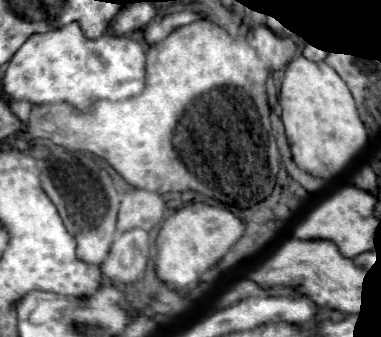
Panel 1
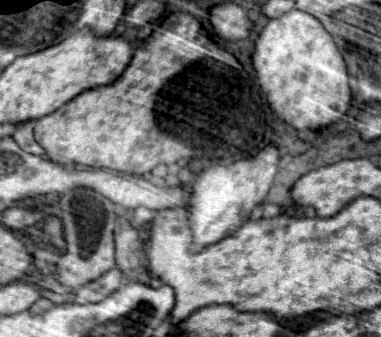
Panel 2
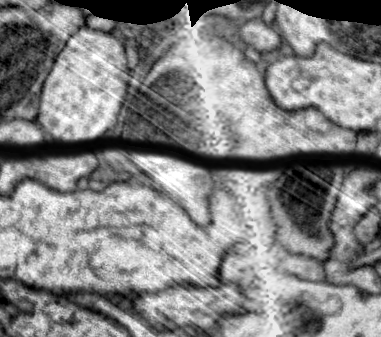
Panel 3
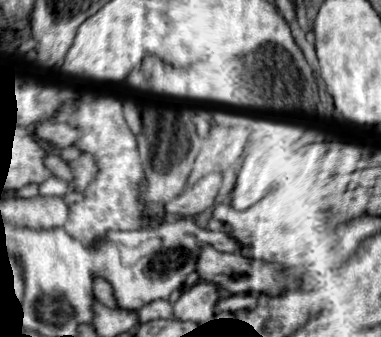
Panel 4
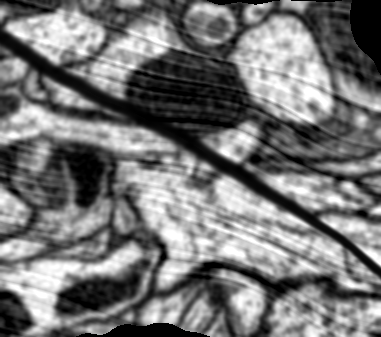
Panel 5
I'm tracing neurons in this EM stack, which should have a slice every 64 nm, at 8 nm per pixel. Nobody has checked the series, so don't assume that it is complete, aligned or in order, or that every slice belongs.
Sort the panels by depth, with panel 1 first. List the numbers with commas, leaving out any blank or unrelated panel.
1, 4, 3, 2, 5

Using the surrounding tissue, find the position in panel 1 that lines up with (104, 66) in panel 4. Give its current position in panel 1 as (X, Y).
(40, 83)

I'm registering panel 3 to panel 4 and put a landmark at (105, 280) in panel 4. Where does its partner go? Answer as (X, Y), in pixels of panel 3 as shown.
(354, 329)

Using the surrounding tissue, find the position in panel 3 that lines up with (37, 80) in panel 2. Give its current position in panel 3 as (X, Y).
(359, 85)

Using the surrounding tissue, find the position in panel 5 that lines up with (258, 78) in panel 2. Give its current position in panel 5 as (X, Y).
(240, 75)

